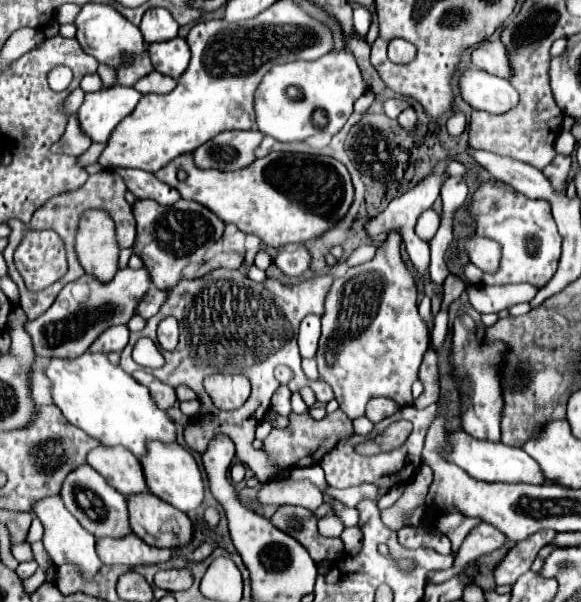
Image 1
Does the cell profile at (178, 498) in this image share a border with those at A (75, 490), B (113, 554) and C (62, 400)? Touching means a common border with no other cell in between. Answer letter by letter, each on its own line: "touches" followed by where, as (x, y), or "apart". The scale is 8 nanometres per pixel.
A: apart
B: apart
C: touches (155, 440)

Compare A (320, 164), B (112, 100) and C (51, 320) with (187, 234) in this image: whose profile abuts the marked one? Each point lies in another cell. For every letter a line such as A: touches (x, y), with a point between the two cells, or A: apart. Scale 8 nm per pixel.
A: touches (206, 206)
B: apart
C: touches (147, 271)

